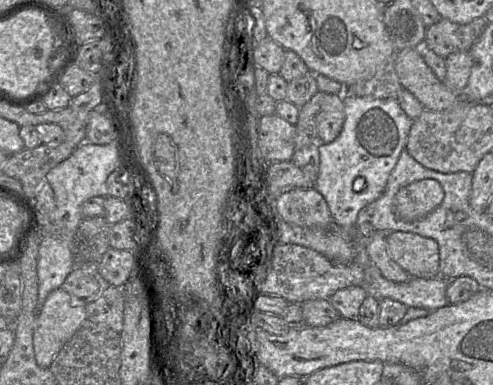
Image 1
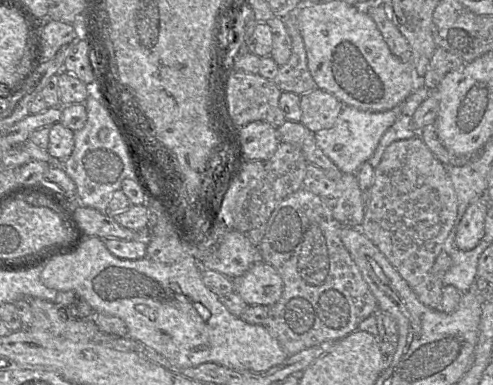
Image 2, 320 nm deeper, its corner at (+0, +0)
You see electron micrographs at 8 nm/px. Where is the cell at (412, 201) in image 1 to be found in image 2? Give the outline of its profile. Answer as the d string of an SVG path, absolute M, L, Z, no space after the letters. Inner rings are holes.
M420 135L392 142L374 168L360 230L385 255L418 300L437 311L441 311L443 284L442 278L434 276L432 266L456 216L457 197L451 178Z

